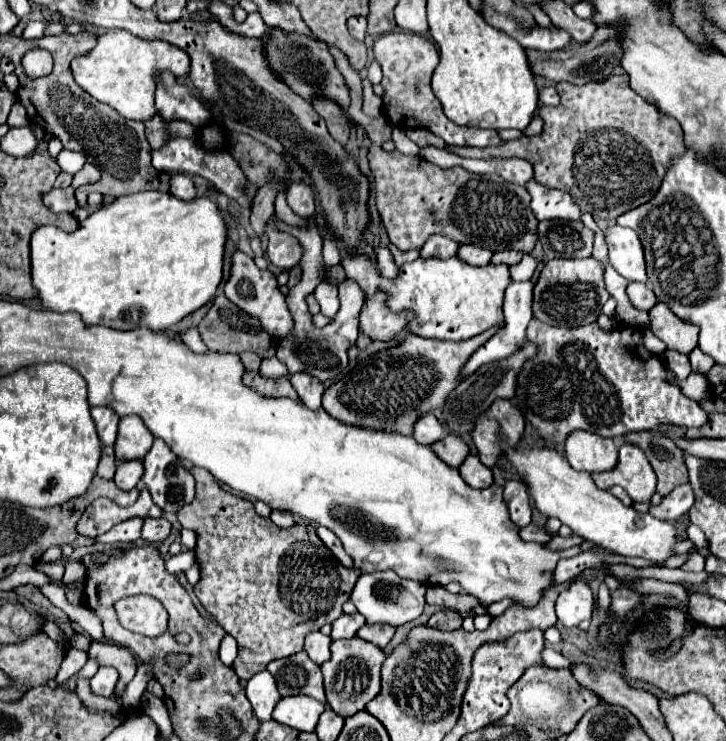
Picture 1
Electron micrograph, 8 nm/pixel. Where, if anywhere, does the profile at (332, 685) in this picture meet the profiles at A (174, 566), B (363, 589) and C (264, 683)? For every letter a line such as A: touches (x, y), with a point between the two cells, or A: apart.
A: apart
B: touches (362, 615)
C: apart

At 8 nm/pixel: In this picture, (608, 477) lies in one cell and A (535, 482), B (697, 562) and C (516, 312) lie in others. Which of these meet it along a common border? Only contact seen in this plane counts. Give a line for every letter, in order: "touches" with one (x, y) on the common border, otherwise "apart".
A: touches (595, 484)
B: apart
C: apart

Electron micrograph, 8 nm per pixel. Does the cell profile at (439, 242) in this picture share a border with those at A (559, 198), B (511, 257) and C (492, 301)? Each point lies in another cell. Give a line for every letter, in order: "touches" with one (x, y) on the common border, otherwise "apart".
A: apart
B: apart
C: touches (438, 256)

